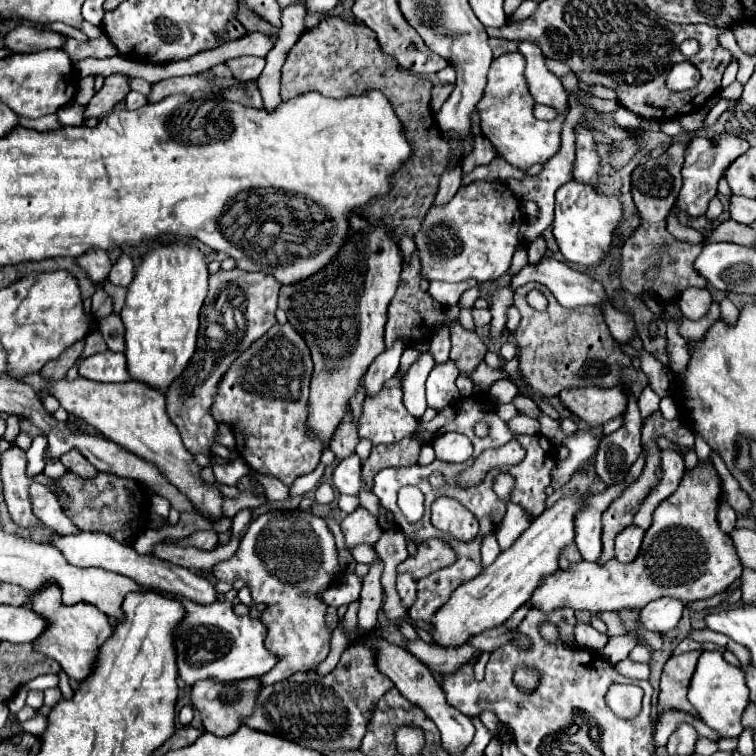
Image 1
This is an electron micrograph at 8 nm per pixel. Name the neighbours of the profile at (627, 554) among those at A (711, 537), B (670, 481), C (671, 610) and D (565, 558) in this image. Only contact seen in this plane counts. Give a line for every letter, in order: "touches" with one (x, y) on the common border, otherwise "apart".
A: touches (636, 557)
B: touches (639, 527)
C: apart
D: apart

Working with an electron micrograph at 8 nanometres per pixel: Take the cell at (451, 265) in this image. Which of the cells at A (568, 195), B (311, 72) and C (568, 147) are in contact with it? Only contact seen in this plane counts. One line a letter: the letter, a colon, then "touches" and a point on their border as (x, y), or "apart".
A: apart
B: touches (421, 220)
C: touches (512, 191)

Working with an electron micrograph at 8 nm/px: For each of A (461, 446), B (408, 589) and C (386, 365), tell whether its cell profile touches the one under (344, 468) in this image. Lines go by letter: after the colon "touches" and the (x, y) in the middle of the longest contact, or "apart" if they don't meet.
A: apart
B: apart
C: apart

